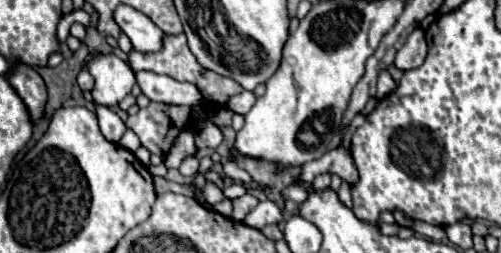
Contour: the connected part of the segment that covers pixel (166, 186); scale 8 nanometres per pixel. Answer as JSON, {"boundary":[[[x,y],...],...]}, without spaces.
{"boundary":[[[154,177],[154,187],[156,187],[156,193],[166,193],[166,191],[174,191],[174,193],[184,193],[184,195],[194,195],[194,191],[188,187],[188,185],[178,185],[178,183],[172,183],[172,181],[166,181],[164,177]]]}

